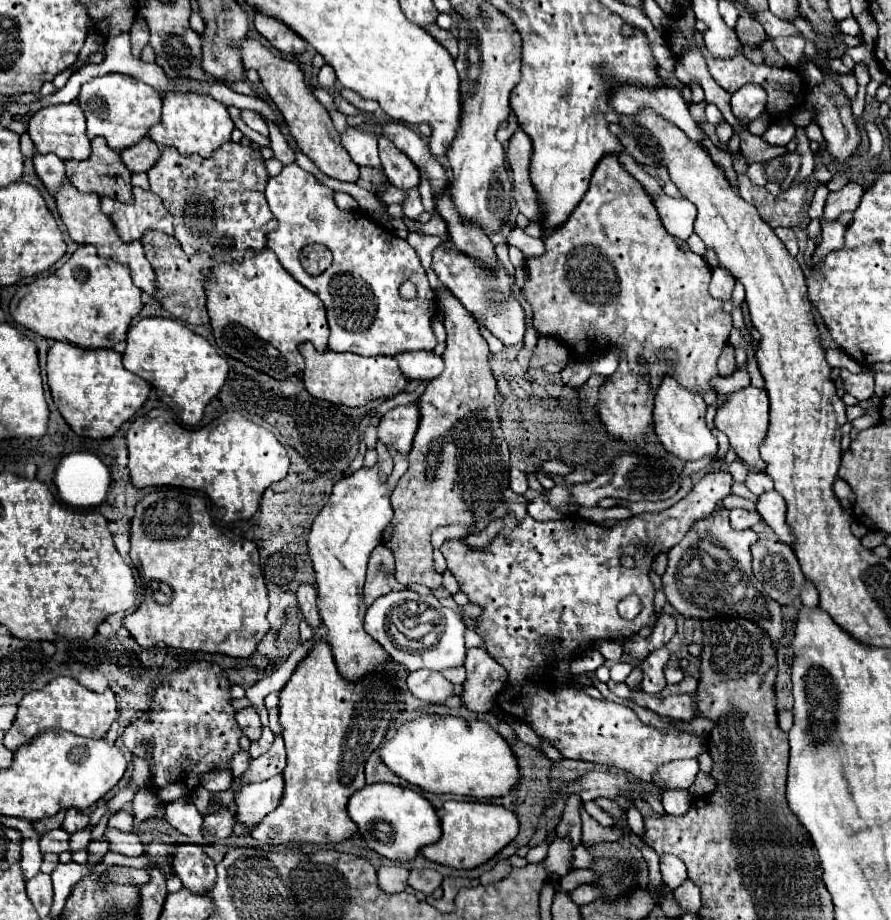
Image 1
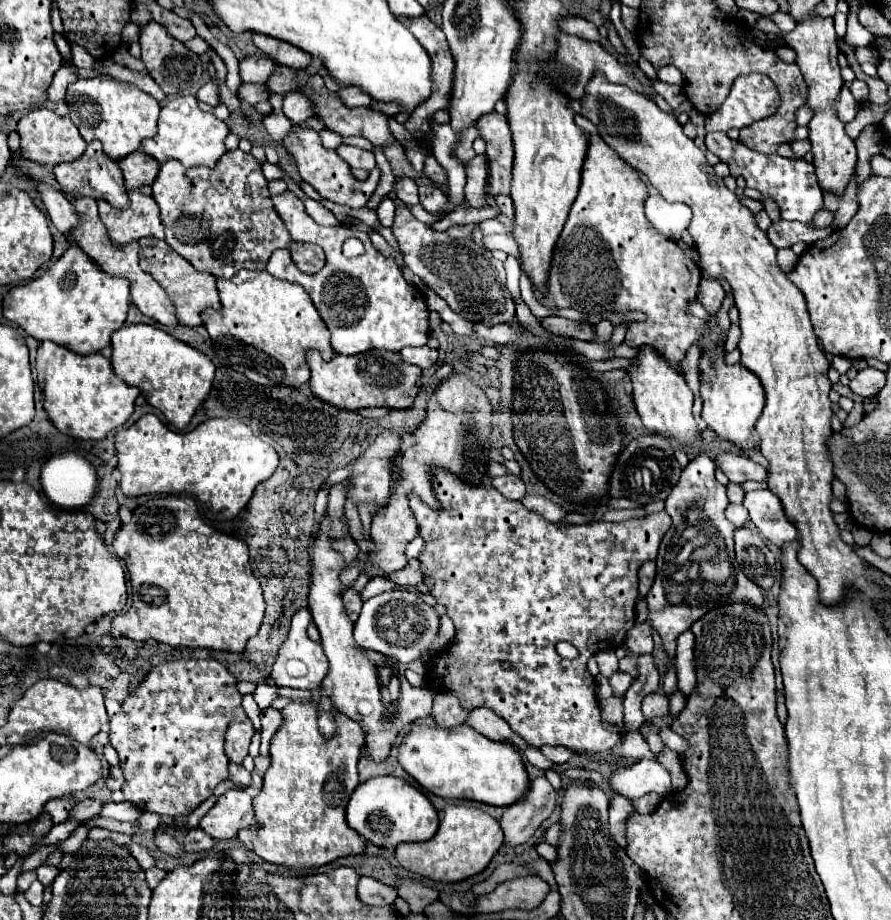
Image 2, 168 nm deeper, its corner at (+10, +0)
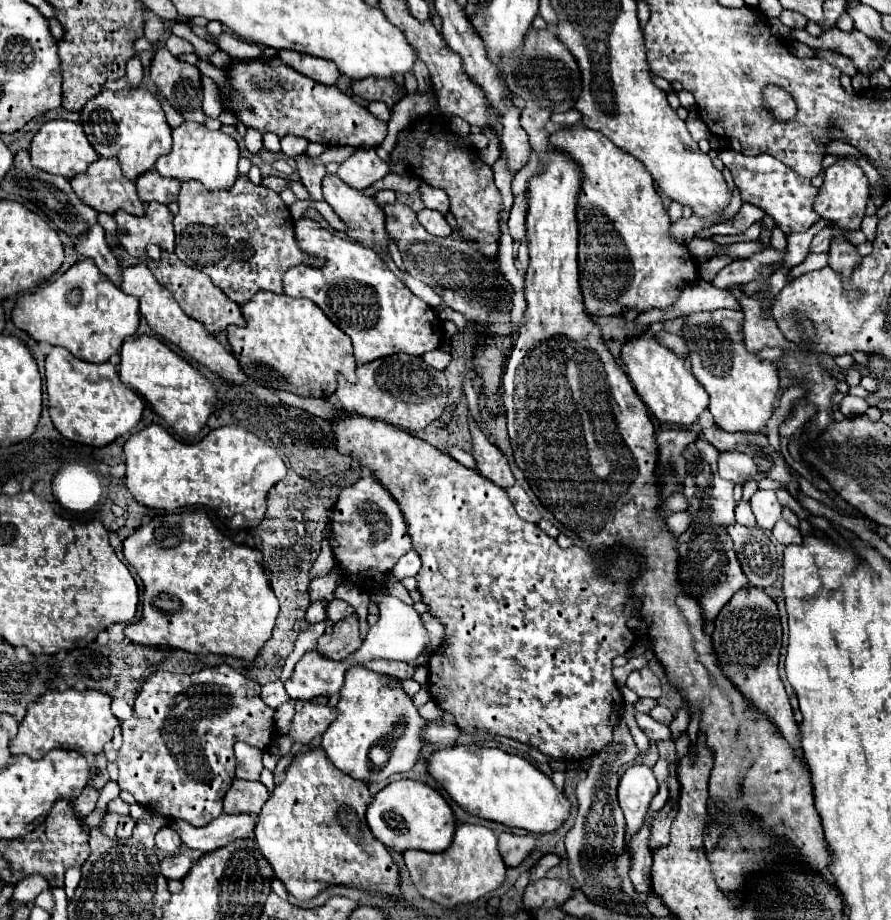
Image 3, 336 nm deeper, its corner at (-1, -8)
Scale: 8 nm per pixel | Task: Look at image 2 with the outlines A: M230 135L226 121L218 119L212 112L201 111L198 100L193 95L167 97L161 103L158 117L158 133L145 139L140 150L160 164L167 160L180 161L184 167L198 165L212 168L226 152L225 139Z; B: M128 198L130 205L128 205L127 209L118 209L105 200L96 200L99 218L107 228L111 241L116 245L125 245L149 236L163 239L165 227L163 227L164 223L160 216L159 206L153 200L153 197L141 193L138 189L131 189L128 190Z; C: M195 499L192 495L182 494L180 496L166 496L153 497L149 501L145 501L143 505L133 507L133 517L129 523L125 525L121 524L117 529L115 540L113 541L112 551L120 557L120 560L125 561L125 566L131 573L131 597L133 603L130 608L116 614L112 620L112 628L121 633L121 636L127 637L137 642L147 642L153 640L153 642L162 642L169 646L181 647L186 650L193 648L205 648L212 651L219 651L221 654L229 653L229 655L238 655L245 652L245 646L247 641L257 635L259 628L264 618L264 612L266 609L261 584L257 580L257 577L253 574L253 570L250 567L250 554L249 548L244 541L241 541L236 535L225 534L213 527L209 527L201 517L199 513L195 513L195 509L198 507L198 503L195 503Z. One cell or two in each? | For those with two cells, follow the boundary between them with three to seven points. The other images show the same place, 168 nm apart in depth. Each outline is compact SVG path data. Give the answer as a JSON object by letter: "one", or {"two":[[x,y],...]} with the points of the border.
{"A":"one","B":"one","C":"one"}

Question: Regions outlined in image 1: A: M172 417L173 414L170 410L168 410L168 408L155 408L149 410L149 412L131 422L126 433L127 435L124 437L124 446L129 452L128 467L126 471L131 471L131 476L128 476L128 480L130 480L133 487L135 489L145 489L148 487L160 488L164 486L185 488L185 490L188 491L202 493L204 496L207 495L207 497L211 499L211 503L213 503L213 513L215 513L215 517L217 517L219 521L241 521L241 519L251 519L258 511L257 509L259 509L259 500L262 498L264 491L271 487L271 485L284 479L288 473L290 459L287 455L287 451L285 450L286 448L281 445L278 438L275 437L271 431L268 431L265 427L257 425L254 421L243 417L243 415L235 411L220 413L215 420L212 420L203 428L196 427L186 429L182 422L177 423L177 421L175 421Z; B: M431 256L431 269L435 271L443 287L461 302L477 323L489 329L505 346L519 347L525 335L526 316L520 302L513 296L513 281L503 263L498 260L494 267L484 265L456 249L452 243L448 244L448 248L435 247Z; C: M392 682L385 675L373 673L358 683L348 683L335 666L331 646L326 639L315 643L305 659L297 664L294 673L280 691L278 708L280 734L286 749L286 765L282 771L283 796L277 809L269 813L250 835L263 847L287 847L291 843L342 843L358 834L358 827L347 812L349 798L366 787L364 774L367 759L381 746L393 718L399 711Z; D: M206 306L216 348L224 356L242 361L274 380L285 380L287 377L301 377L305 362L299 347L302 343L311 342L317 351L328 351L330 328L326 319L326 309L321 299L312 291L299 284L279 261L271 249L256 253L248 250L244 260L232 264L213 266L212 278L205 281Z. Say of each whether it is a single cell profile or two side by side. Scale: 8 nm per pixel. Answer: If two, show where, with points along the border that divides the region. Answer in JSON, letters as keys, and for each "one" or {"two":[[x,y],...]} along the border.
{"A":"one","B":"one","C":"one","D":"one"}

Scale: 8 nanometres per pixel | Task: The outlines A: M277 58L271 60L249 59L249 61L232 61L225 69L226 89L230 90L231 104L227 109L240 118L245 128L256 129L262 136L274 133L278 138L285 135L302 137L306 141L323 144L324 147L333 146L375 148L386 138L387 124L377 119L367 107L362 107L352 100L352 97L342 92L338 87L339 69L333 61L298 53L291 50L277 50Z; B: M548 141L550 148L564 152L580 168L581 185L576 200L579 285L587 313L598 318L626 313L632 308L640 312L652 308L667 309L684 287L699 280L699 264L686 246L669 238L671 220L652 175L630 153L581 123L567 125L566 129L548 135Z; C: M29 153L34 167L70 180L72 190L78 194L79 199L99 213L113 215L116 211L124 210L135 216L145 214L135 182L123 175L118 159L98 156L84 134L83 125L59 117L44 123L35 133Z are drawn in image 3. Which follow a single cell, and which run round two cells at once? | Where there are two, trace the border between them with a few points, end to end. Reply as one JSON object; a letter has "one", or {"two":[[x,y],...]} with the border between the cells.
{"A":{"two":[[278,56],[287,65],[303,74],[319,82],[335,86]]},"B":"one","C":{"two":[[99,158],[92,162],[83,173],[77,174],[70,180]]}}

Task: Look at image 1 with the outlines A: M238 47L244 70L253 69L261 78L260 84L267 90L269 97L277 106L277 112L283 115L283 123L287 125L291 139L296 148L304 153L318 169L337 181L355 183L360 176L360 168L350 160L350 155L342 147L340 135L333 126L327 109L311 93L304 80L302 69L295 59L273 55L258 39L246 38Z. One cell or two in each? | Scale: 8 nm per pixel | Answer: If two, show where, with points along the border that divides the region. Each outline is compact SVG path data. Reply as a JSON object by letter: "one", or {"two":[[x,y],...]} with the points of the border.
{"A":"one"}

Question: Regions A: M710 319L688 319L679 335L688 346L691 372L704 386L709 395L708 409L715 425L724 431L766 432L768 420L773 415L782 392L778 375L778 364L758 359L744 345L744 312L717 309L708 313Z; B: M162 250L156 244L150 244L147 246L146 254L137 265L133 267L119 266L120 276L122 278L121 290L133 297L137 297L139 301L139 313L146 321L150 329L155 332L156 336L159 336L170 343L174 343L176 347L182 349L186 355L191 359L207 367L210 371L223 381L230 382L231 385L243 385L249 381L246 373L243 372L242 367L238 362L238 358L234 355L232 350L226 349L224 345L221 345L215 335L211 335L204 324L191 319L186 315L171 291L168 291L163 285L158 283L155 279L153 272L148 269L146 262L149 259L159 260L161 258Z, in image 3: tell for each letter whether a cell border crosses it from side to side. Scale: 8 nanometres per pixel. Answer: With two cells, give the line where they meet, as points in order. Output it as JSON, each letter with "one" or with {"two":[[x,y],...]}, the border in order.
{"A":"one","B":"one"}

